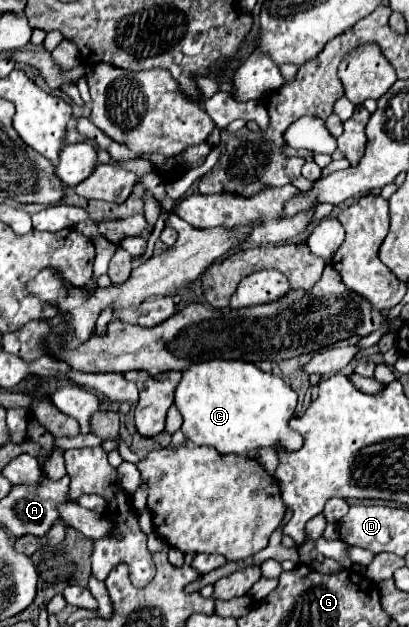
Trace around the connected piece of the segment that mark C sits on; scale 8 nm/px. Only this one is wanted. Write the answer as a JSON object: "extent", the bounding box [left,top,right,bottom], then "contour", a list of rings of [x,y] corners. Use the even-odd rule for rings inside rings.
{"extent":[176,360,302,456],"contour":[[[210,360],[182,372],[176,406],[184,418],[182,432],[196,446],[212,446],[220,454],[254,456],[260,448],[296,452],[302,436],[290,428],[296,412],[296,392],[282,378],[240,360]]]}

